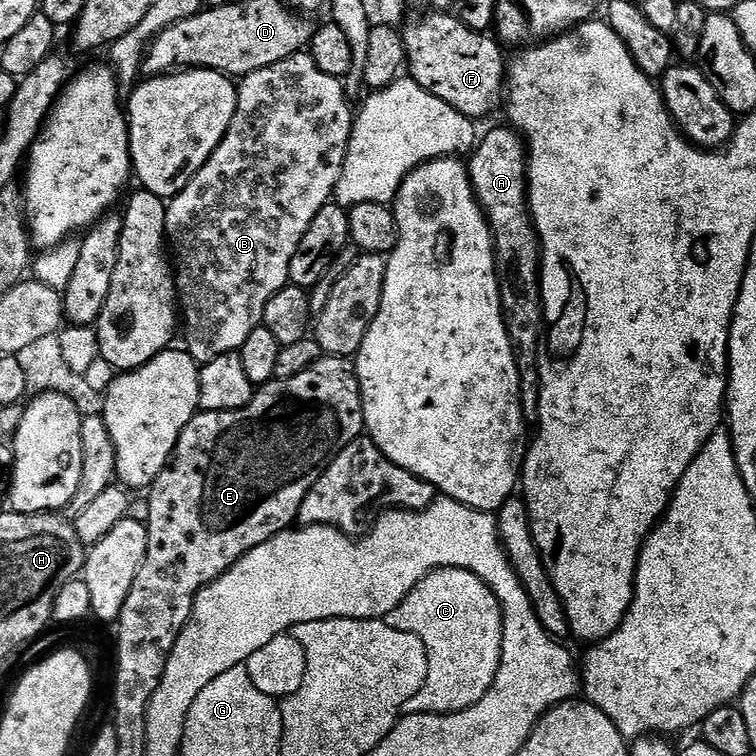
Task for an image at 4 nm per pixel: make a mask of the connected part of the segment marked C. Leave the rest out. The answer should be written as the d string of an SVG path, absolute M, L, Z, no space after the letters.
M440 568L430 573L386 617L388 626L403 633L417 634L426 646L428 668L426 682L418 694L402 706L401 717L460 713L485 697L500 672L502 630L501 606L484 580L461 568Z

